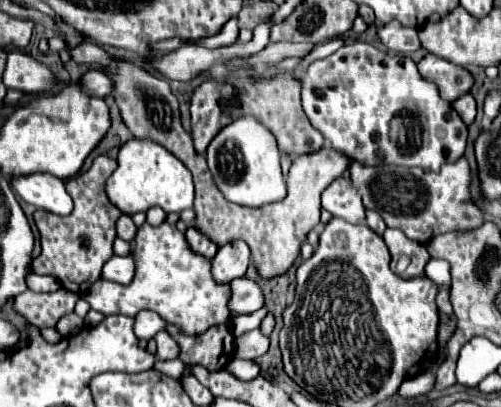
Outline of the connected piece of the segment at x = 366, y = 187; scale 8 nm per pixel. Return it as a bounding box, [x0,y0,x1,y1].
[350,157,484,245]

